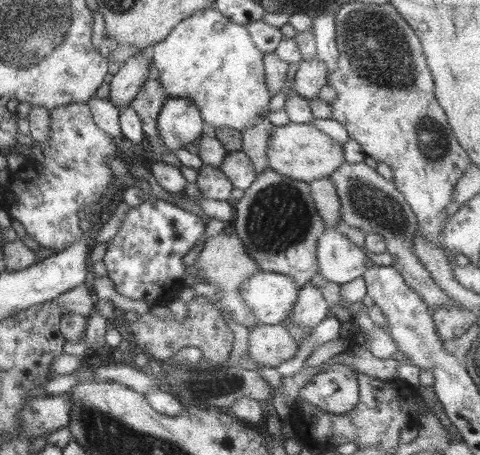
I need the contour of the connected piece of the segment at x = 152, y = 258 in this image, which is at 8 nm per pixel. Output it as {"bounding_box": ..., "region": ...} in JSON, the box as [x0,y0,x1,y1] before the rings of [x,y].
{"bounding_box":[103,197,206,306],"region":[[[148,197],[124,216],[118,233],[106,243],[103,262],[116,291],[128,299],[142,299],[150,306],[168,306],[184,286],[183,257],[198,245],[206,224],[197,214],[165,200]]]}

